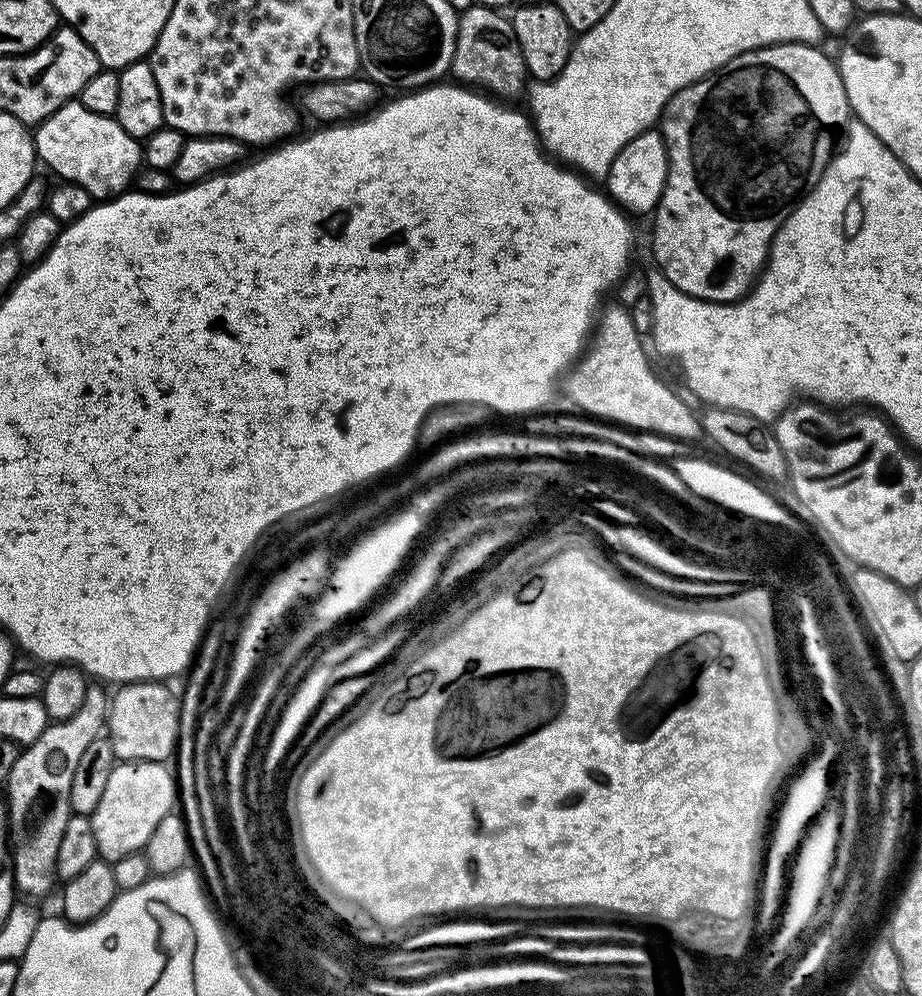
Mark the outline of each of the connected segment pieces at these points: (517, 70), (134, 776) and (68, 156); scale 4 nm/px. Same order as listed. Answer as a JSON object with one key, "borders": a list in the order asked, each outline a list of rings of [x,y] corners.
{"borders":[[[[481,4],[461,11],[457,17],[459,28],[450,72],[459,83],[482,89],[502,100],[511,100],[525,91],[528,75],[511,21],[502,15],[497,9]]],[[[158,760],[113,763],[106,790],[102,790],[102,798],[98,798],[98,806],[90,817],[99,859],[115,862],[147,849],[150,834],[173,811],[172,803],[176,800],[176,780],[168,767]]],[[[79,99],[68,101],[54,110],[50,118],[35,125],[34,139],[39,163],[61,176],[58,177],[61,181],[84,187],[96,202],[111,200],[129,191],[142,167],[141,141],[126,134],[115,118],[86,110]]]]}

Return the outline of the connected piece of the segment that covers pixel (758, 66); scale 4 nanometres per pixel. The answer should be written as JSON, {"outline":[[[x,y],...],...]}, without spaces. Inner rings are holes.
{"outline":[[[769,44],[766,48],[756,48],[753,52],[742,54],[726,62],[720,71],[704,76],[698,82],[678,90],[674,98],[664,107],[664,114],[658,124],[658,131],[664,137],[668,151],[668,177],[660,203],[655,208],[652,219],[652,254],[655,267],[682,294],[690,294],[699,300],[709,300],[715,304],[735,304],[752,291],[752,285],[760,278],[764,265],[768,263],[768,252],[776,231],[786,222],[786,218],[800,205],[802,197],[820,181],[825,166],[834,155],[832,135],[836,128],[843,129],[850,120],[850,109],[846,90],[842,86],[840,70],[835,59],[832,60],[819,47],[810,44]]]}

